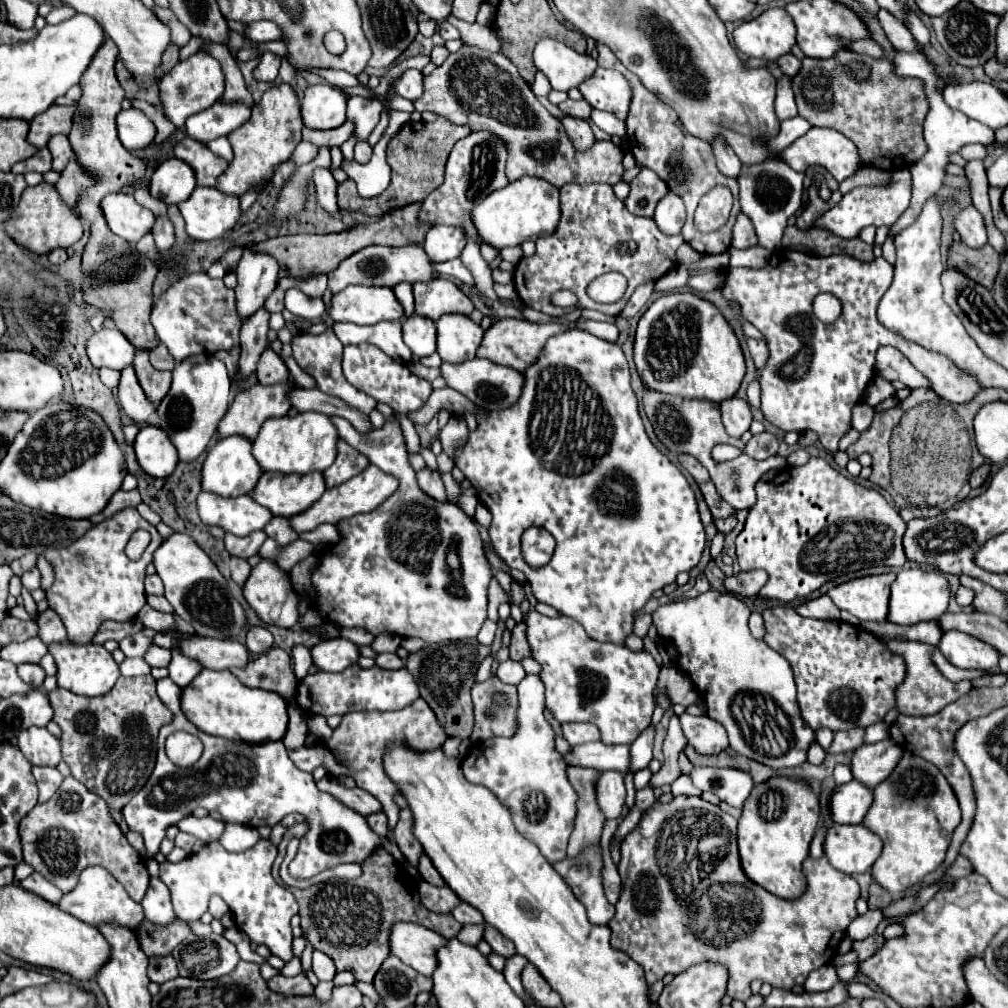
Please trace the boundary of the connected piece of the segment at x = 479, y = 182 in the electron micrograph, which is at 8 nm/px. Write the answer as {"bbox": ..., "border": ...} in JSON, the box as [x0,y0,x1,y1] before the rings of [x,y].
{"bbox":[419,132,509,244],"border":[[[473,132],[467,138],[459,140],[449,156],[447,162],[447,174],[441,188],[437,188],[433,194],[429,194],[419,208],[419,224],[427,226],[439,226],[439,224],[453,224],[465,228],[465,232],[477,242],[483,244],[479,238],[473,220],[471,210],[487,198],[491,192],[503,188],[509,184],[505,176],[505,162],[507,162],[507,146],[501,138],[493,136],[491,132]]]}

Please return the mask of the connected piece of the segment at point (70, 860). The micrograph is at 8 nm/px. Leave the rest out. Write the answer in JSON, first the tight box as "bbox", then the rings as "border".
{"bbox":[19,776,149,902],"border":[[[67,776],[63,780],[61,788],[49,802],[37,804],[27,814],[27,818],[21,820],[19,832],[23,844],[23,860],[33,866],[35,872],[53,882],[61,892],[73,890],[77,886],[79,874],[87,866],[99,864],[123,884],[123,888],[135,902],[143,900],[149,886],[145,860],[133,850],[133,846],[129,846],[125,834],[109,816],[107,802],[87,790],[73,776]]]}

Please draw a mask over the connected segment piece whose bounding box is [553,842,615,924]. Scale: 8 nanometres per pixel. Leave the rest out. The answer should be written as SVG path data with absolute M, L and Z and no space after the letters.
M599 842L585 846L577 858L567 856L555 862L553 868L573 890L575 898L583 902L593 924L607 924L613 918L615 906L611 906L603 894L603 850Z

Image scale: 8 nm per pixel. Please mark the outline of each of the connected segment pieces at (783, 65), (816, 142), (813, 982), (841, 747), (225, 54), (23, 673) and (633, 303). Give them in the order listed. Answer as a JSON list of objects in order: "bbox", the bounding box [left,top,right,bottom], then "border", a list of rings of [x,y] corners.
[{"bbox":[775,54,801,78],"border":[[[785,54],[785,56],[777,58],[775,62],[777,62],[777,66],[781,68],[781,72],[783,72],[785,76],[789,76],[789,78],[793,78],[793,74],[797,74],[797,70],[801,68],[801,60],[797,60],[793,54]]]},{"bbox":[780,127,865,182],"border":[[[812,127],[805,136],[797,138],[793,144],[783,150],[780,157],[797,172],[805,172],[809,166],[823,166],[833,174],[837,182],[847,180],[849,176],[853,176],[857,170],[865,166],[857,146],[849,138],[845,138],[841,132],[830,128]]]},{"bbox":[803,964,839,992],"border":[[[825,964],[819,970],[809,974],[809,978],[805,980],[803,988],[807,992],[823,992],[823,990],[829,990],[837,982],[839,982],[839,976],[835,974],[835,968],[831,964]]]},{"bbox":[827,730,865,754],"border":[[[847,730],[847,732],[835,732],[833,744],[827,748],[829,754],[839,754],[839,752],[853,752],[861,746],[861,734],[865,730]]]},{"bbox":[199,42,253,104],"border":[[[203,42],[203,46],[199,50],[205,50],[215,60],[219,60],[219,64],[223,68],[223,74],[225,74],[225,98],[227,100],[241,100],[241,102],[253,104],[251,92],[245,88],[243,74],[241,74],[239,66],[237,66],[237,60],[231,58],[229,48],[227,46],[217,46],[213,42]]]},{"bbox":[17,664,45,686],"border":[[[19,664],[17,674],[25,684],[33,684],[33,686],[41,686],[45,680],[45,672],[39,664]]]},{"bbox":[621,282,655,318],"border":[[[647,282],[647,284],[637,286],[637,290],[633,292],[633,296],[631,296],[631,300],[627,302],[625,310],[621,312],[621,318],[631,318],[631,316],[635,316],[635,314],[649,302],[649,298],[651,298],[653,292],[655,292],[655,282]]]}]

